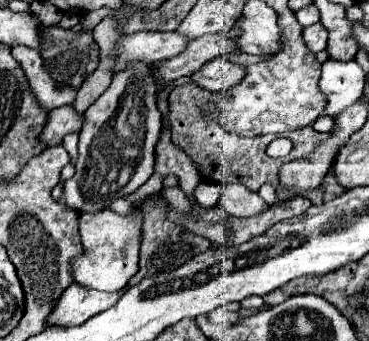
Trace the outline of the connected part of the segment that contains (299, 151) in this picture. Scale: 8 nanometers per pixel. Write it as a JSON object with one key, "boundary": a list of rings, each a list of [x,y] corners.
{"boundary":[[[306,126],[302,130],[294,130],[294,132],[286,134],[286,138],[290,138],[294,142],[292,152],[286,156],[286,162],[292,162],[292,160],[298,160],[298,158],[314,152],[316,146],[320,146],[326,140],[326,134],[320,134],[312,126]]]}

